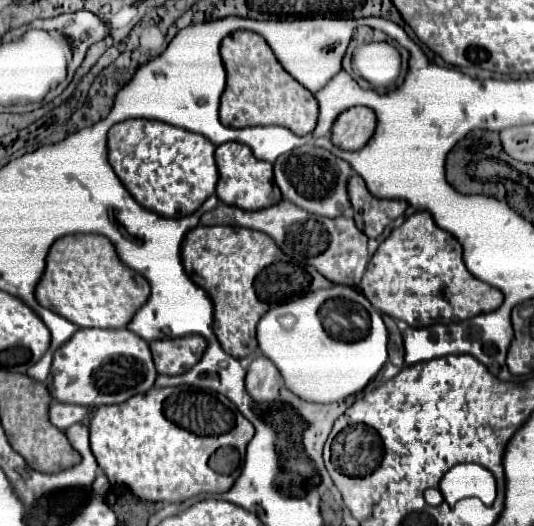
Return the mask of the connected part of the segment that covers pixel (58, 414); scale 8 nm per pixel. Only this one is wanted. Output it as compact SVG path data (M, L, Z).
M51 400L49 420L51 420L51 424L57 426L59 430L65 430L65 428L69 428L71 424L77 424L77 422L85 422L85 424L87 424L87 420L89 420L89 410L83 408L83 406L61 404L61 402Z

